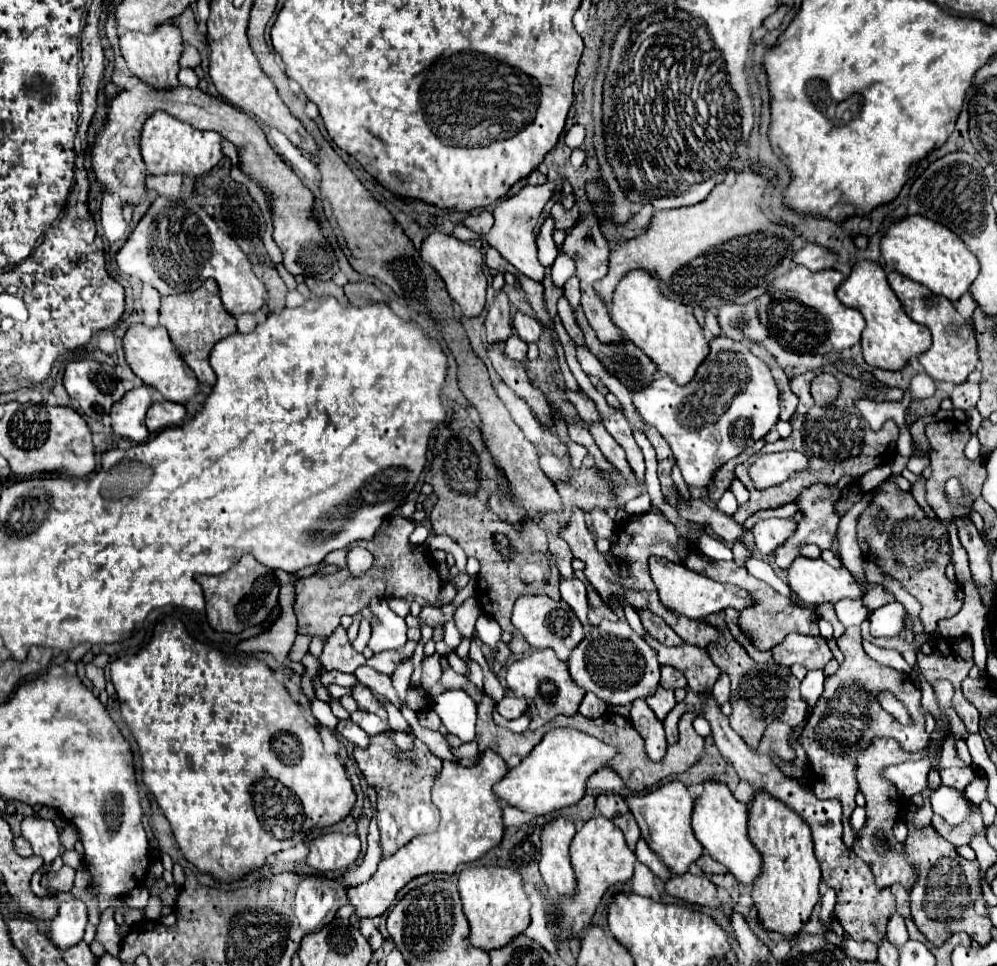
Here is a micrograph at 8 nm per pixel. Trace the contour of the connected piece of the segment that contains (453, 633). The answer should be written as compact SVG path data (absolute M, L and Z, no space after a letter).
M454 620L446 622L446 624L444 624L444 628L446 628L446 632L444 632L444 642L446 642L448 646L456 648L456 646L460 644L460 640L462 640L462 634L460 634L460 630L456 628Z

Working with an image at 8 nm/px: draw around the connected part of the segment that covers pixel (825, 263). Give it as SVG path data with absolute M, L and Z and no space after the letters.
M806 244L800 252L796 252L794 262L802 264L810 270L824 270L824 268L832 268L834 262L838 260L836 252L828 250L826 246L820 244Z

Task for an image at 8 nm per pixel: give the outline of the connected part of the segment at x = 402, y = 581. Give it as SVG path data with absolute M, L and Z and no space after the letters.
M390 516L384 520L382 528L378 530L378 536L366 544L360 542L362 546L366 546L372 554L374 554L374 568L360 576L360 578L352 578L348 574L346 568L346 554L348 550L336 550L328 554L328 562L336 564L340 570L334 576L310 576L310 578L300 578L294 582L294 590L296 590L296 602L294 602L294 612L298 618L298 634L310 634L310 636L330 636L338 626L340 626L340 618L344 614L358 614L364 606L370 604L370 598L404 598L404 596L420 596L424 598L430 606L434 608L442 608L444 604L440 602L440 588L442 588L442 580L440 574L436 570L436 562L430 558L430 552L422 546L422 544L412 544L410 542L410 534L414 530L414 522L402 516Z

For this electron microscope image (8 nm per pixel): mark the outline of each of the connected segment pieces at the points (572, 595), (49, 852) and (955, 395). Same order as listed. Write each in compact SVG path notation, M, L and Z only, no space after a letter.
M576 576L572 578L560 578L560 594L562 600L568 602L574 610L574 614L578 616L578 620L582 620L582 624L588 626L588 600L586 600L586 586L584 582L580 582Z
M30 816L22 822L22 836L32 844L36 856L44 860L44 864L52 864L54 858L60 856L60 838L52 820L42 820L38 816Z
M964 382L964 384L960 384L960 386L956 386L954 388L954 392L952 392L952 404L954 405L954 409L970 410L970 408L974 408L976 406L976 402L978 402L978 396L980 396L980 390L978 390L978 384L970 384L970 382Z

